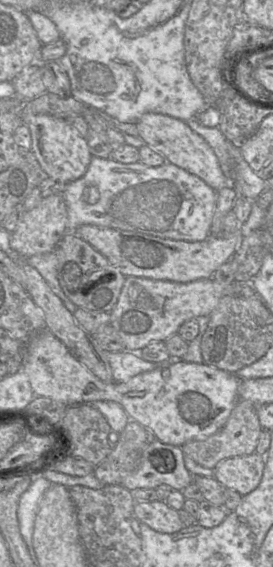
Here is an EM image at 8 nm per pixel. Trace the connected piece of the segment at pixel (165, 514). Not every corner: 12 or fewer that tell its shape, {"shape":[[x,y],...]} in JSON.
{"shape":[[165,501],[136,502],[139,523],[159,533],[184,528]]}

